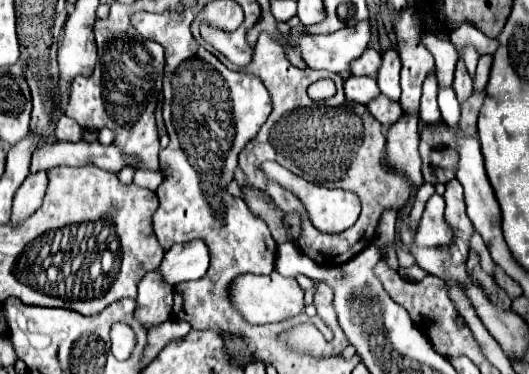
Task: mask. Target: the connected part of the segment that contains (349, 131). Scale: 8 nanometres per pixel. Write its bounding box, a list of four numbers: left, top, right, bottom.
[238,32,410,266]

